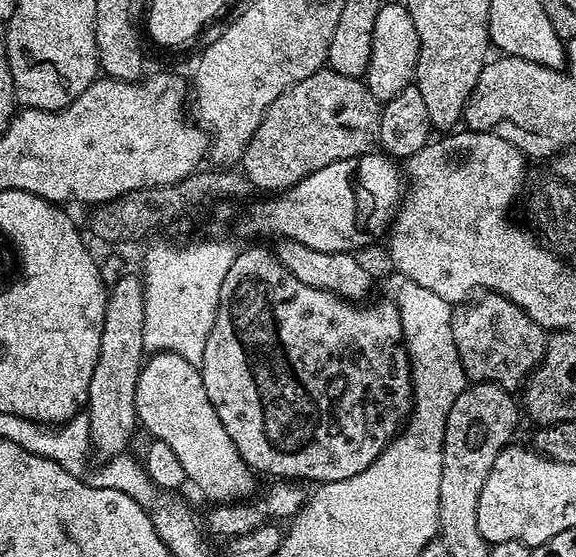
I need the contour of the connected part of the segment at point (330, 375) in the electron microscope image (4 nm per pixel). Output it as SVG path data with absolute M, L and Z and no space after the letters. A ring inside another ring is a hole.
M248 249L237 252L230 271L226 271L226 279L222 279L222 287L219 291L219 309L215 315L214 333L232 333L244 361L244 369L250 377L252 389L254 389L254 413L260 415L260 433L256 433L256 441L248 437L248 441L240 441L240 445L248 445L244 449L242 459L257 474L269 473L272 479L301 479L323 483L325 481L341 481L358 475L389 445L393 437L400 432L403 424L412 411L412 382L410 380L410 362L408 350L404 344L404 332L402 331L402 319L398 307L394 303L388 303L384 309L384 317L375 313L372 309L360 309L359 304L345 301L344 298L328 293L325 289L319 289L308 285L302 279L294 279L290 271L271 252L264 249Z

